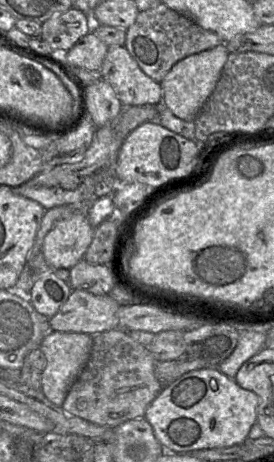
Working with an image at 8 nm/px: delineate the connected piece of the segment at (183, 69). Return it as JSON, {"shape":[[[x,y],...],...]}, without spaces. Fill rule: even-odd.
{"shape":[[[222,43],[175,63],[160,82],[163,106],[182,120],[194,121],[214,91],[229,54],[226,44]]]}

